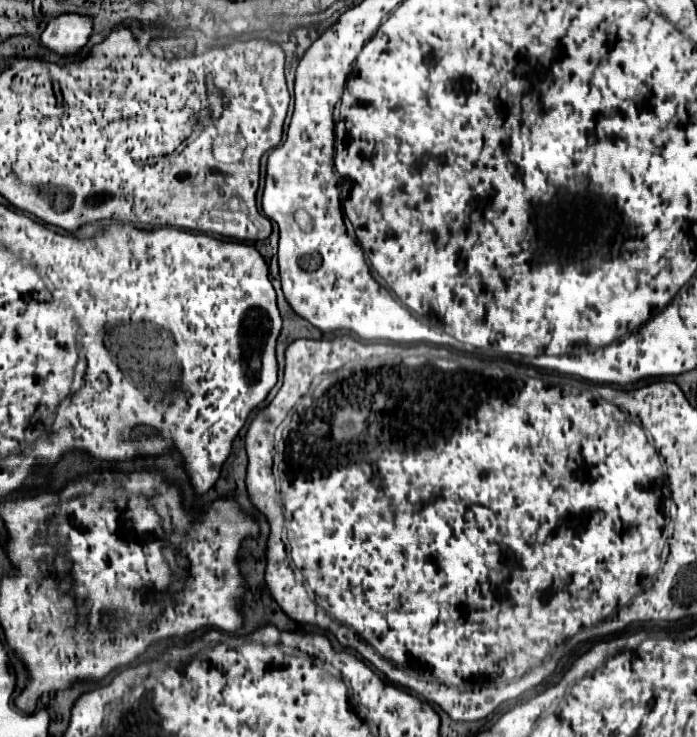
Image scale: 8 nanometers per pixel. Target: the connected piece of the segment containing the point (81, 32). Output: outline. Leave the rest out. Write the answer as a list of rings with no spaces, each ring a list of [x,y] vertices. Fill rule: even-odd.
[[[62,14],[52,18],[42,32],[42,48],[60,58],[78,56],[92,34],[92,20],[80,14]]]

